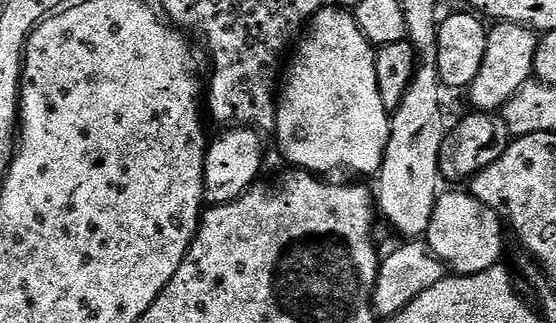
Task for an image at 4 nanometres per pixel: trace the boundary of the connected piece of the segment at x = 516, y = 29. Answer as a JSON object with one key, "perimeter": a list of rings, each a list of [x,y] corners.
{"perimeter":[[[496,22],[488,30],[485,45],[485,61],[481,61],[481,73],[471,82],[471,107],[476,112],[498,112],[521,88],[533,79],[535,54],[540,36],[516,23]]]}

